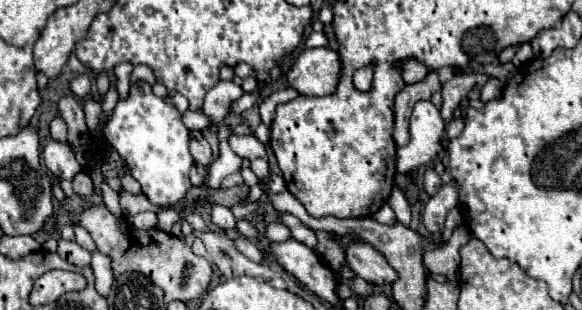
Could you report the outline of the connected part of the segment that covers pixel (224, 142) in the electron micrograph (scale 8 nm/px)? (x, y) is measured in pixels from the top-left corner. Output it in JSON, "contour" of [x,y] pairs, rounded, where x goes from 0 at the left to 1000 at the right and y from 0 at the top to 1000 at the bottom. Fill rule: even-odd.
{"contour":[[[378,410],[375,416],[375,448],[378,448],[378,500],[368,519],[368,532],[357,552],[357,597],[364,610],[375,610],[381,577],[402,552],[412,552],[416,539],[416,513],[392,474],[392,435],[395,435],[395,410]]]}

